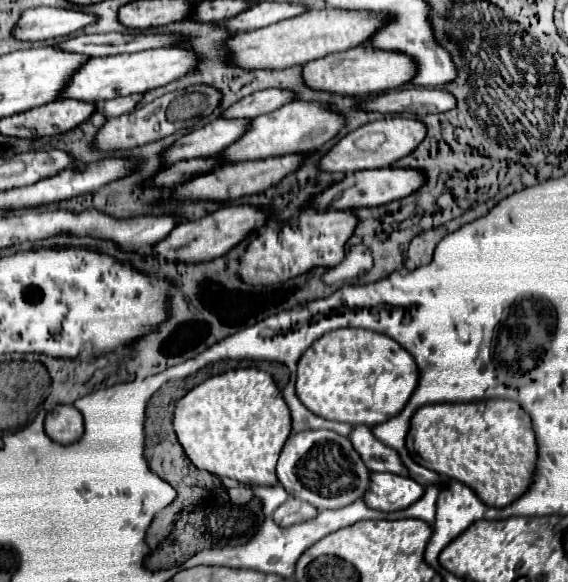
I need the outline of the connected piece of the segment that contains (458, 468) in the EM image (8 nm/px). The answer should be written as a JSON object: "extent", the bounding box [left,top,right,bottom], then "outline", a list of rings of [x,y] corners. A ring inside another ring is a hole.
{"extent":[406,400,538,508],"outline":[[[482,400],[468,404],[430,404],[418,408],[410,422],[410,436],[406,446],[420,466],[426,466],[440,476],[454,478],[470,486],[476,496],[494,508],[504,508],[516,502],[532,484],[538,460],[538,444],[532,430],[532,420],[524,408],[514,400]]]}

